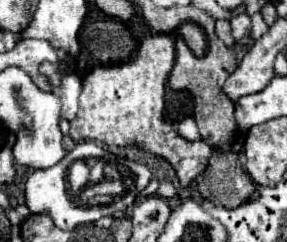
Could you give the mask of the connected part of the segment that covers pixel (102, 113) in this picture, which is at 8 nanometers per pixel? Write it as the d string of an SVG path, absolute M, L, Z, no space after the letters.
M150 34L140 38L138 42L138 50L132 58L120 62L120 64L110 64L110 66L96 66L92 72L88 72L82 80L82 94L80 94L80 110L76 114L74 120L70 120L70 138L74 142L80 140L98 140L104 142L108 146L140 146L146 152L158 154L162 158L166 158L172 168L176 170L178 180L182 182L182 186L188 186L196 176L202 174L202 170L206 168L206 162L212 154L212 148L198 140L198 142L190 142L186 138L182 138L178 134L178 130L164 120L164 90L166 90L166 82L168 76L172 72L174 66L174 34Z

